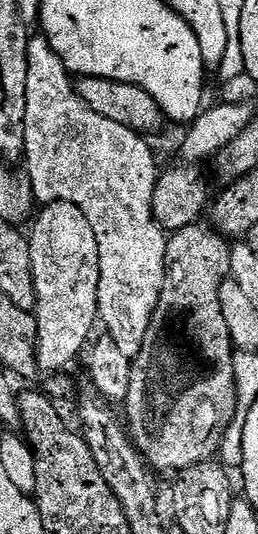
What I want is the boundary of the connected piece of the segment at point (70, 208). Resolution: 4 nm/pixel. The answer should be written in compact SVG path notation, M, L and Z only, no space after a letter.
M65 200L43 205L31 224L28 245L36 286L36 362L41 373L60 374L80 351L83 353L89 347L88 335L98 324L98 238L86 220L86 214Z

